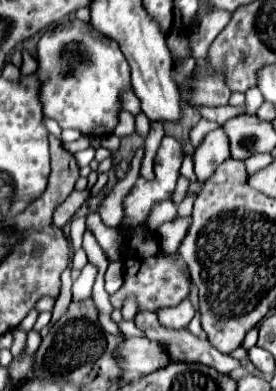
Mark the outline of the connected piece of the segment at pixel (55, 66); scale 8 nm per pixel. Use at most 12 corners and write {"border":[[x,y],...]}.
{"border":[[71,20],[37,42],[39,102],[113,134],[131,88],[115,40]]}

